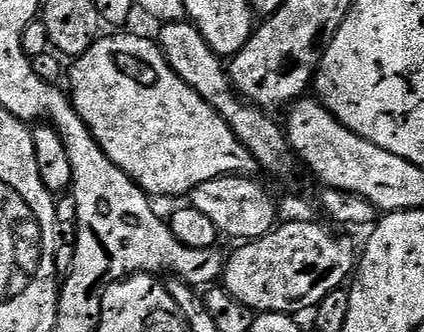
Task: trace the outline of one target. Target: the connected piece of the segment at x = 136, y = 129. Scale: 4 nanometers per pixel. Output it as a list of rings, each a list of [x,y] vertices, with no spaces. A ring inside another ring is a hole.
[[[127,31],[116,32],[119,33],[116,37],[100,36],[89,52],[69,69],[71,103],[85,127],[89,127],[93,139],[97,139],[101,151],[152,198],[190,195],[201,183],[209,183],[209,179],[254,174],[257,166],[251,152],[240,143],[229,123],[171,70],[158,44],[152,38],[150,41],[147,37],[123,32]]]

